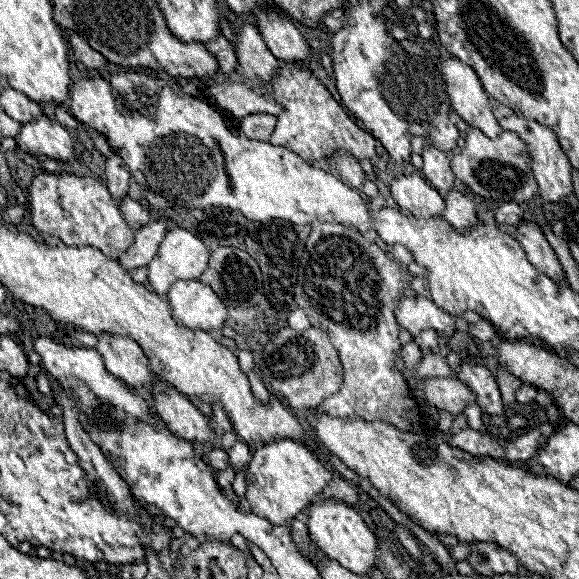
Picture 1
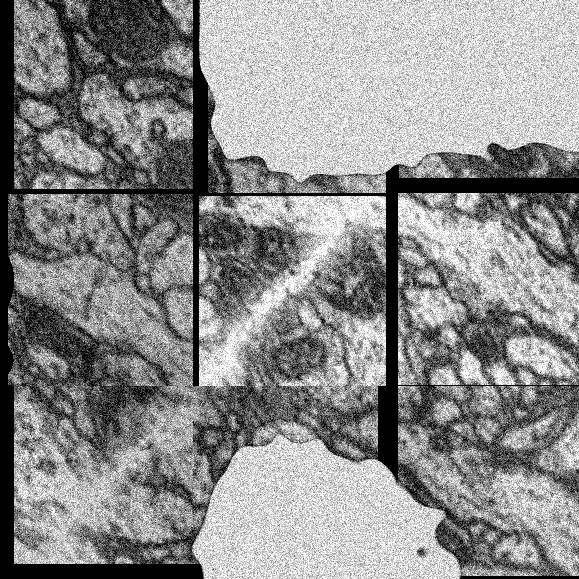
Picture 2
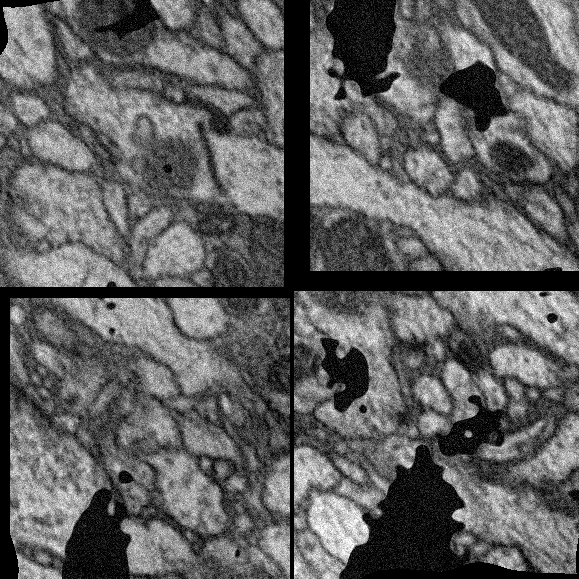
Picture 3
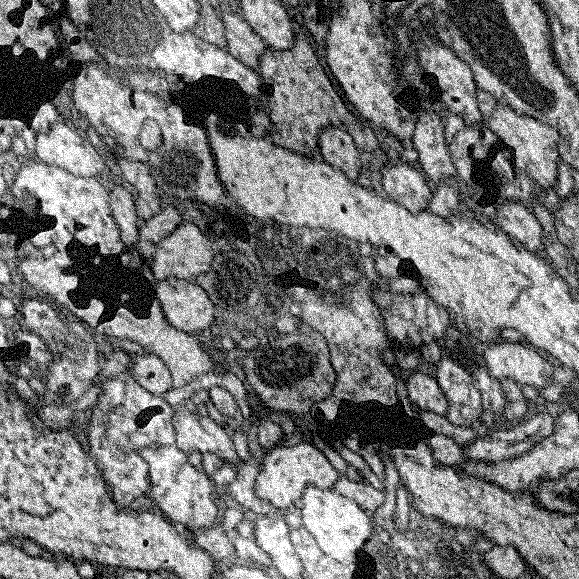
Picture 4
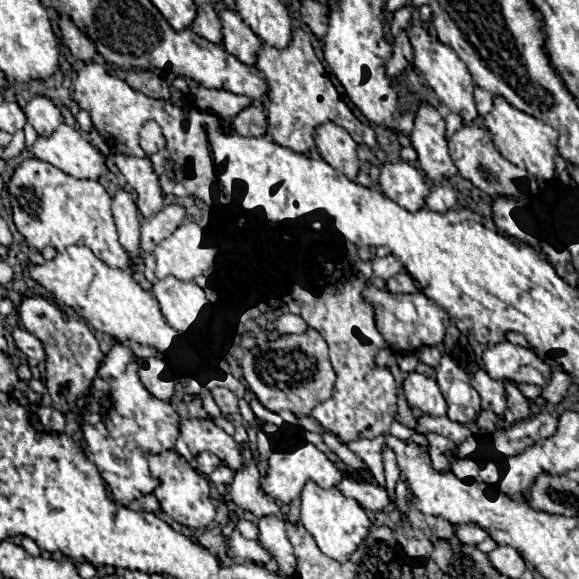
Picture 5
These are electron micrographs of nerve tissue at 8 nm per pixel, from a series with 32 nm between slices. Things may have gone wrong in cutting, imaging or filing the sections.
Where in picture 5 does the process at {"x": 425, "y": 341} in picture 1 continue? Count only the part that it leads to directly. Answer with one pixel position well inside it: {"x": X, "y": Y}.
{"x": 429, "y": 355}

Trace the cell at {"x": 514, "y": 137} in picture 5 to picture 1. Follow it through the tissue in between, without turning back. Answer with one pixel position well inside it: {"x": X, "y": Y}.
{"x": 552, "y": 169}

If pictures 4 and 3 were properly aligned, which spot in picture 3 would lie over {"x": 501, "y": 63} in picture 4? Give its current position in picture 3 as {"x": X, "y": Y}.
{"x": 521, "y": 44}

